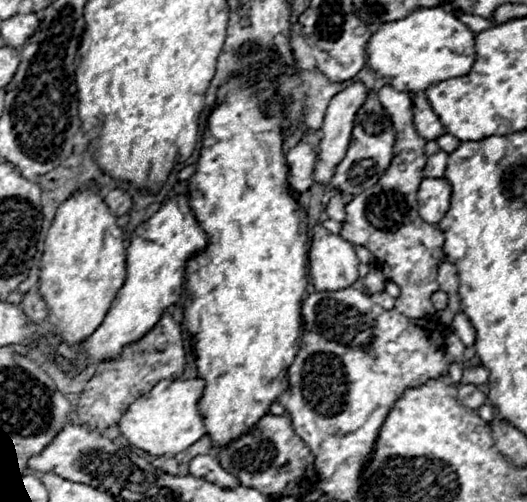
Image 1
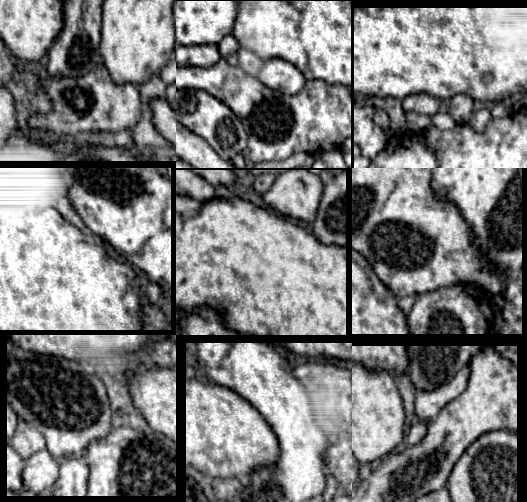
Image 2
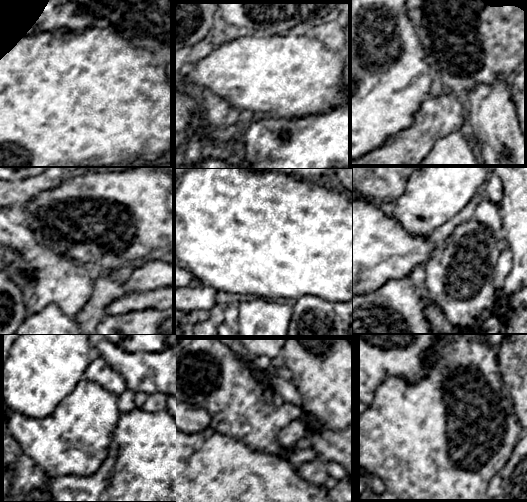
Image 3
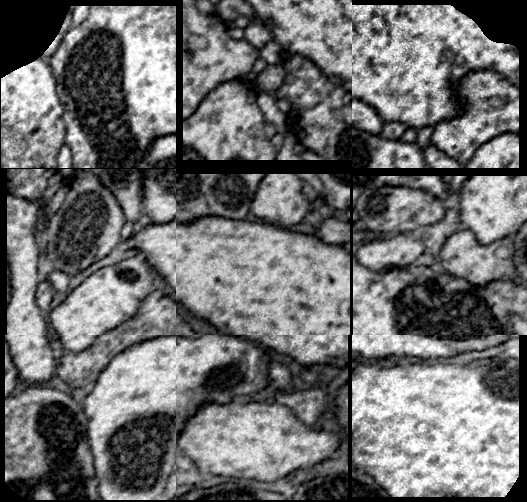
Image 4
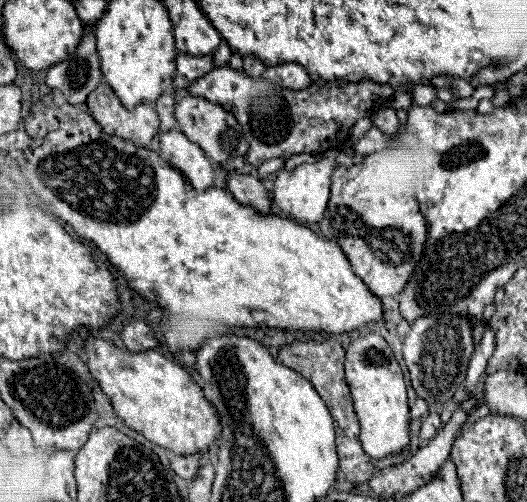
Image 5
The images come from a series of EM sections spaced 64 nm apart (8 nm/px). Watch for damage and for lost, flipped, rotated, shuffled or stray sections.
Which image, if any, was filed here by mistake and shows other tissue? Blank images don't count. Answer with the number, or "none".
none

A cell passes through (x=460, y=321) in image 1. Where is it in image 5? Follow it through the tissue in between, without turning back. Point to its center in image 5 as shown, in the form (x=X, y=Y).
(x=425, y=94)

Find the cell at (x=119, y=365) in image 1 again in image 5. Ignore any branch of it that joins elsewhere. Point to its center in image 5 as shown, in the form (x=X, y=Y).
(x=322, y=362)

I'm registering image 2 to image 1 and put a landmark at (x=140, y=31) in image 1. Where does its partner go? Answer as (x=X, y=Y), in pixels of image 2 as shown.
(x=8, y=275)

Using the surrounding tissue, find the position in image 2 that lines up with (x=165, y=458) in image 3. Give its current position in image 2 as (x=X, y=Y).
(x=288, y=22)

